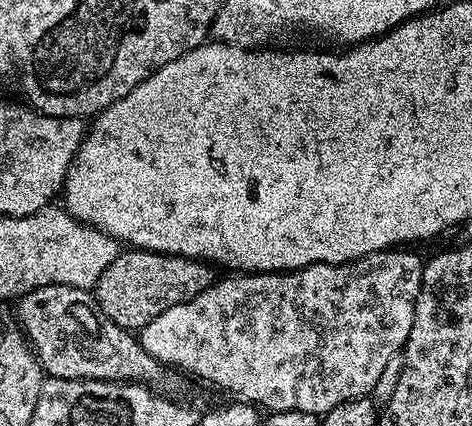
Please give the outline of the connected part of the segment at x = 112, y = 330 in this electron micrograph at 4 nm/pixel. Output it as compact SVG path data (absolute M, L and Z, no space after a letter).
M55 283L35 286L17 300L16 318L49 378L133 381L170 397L182 387L183 376L153 359L127 328L111 321L90 291Z

